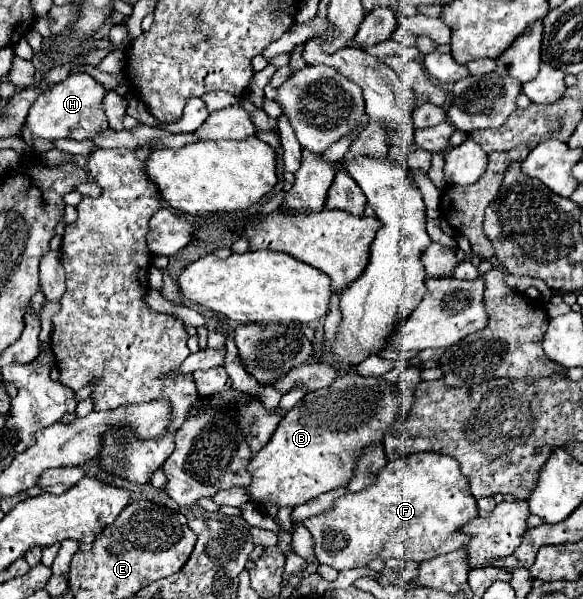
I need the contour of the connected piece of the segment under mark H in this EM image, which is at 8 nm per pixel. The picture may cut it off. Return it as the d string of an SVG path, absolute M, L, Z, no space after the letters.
M75 72L69 74L67 80L53 84L47 92L43 92L35 104L31 106L31 112L27 114L25 124L29 126L29 130L37 136L37 138L47 138L47 140L59 140L59 138L69 138L73 136L73 140L93 140L97 136L97 132L107 130L107 118L105 118L105 110L103 110L103 96L105 96L105 86L99 84L97 80L93 80L87 72Z

